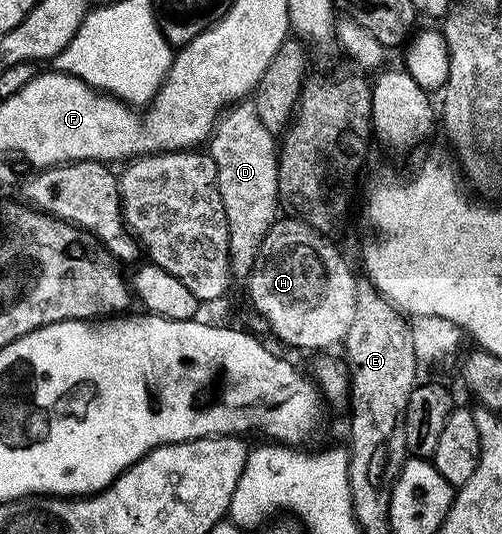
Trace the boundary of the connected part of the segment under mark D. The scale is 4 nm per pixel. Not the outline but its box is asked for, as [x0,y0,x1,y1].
[207,100,279,279]

